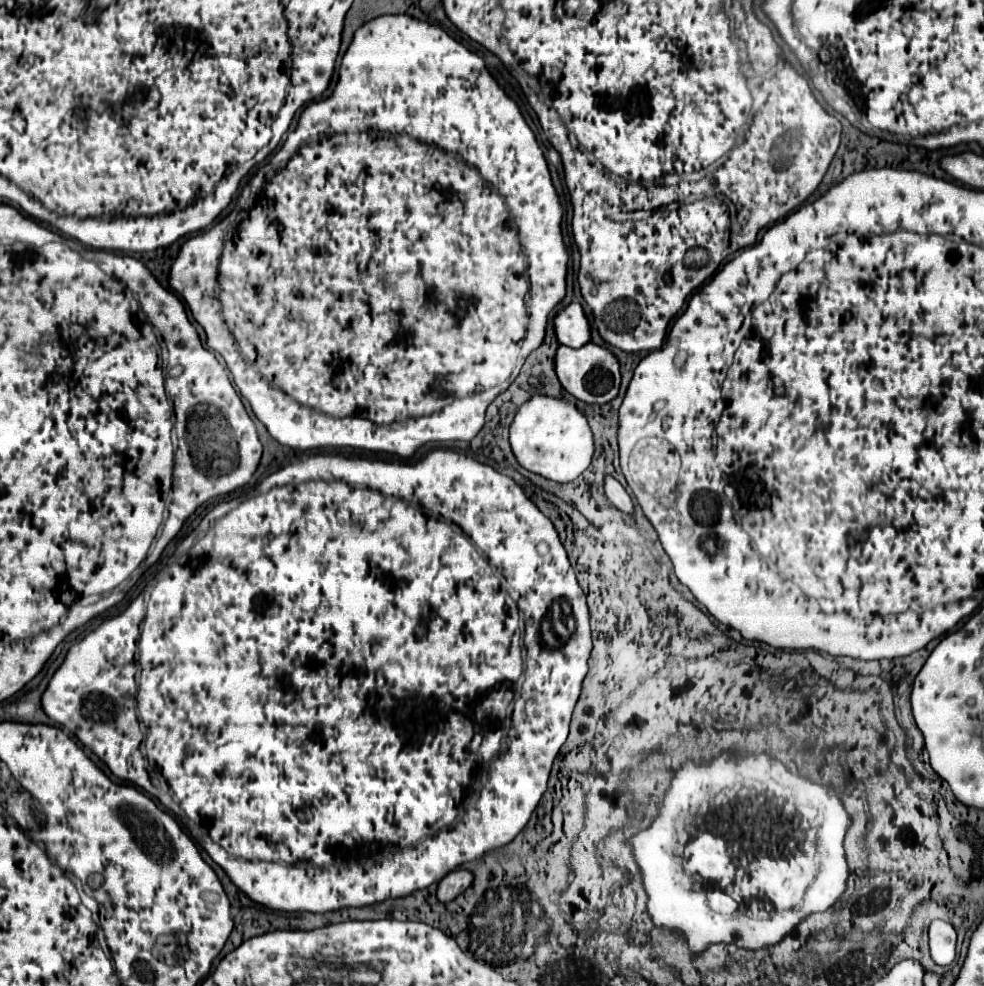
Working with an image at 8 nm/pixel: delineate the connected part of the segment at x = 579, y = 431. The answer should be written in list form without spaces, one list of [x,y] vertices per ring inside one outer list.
[[[544,393],[532,395],[522,403],[510,423],[510,447],[520,467],[556,483],[570,483],[580,477],[594,457],[594,435],[588,417],[574,401],[550,397]]]

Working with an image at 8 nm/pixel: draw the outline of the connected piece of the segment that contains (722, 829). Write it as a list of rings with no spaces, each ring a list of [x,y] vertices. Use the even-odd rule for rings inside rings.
[[[724,751],[720,757],[714,757],[712,761],[684,763],[671,779],[670,788],[664,796],[664,803],[658,809],[658,817],[652,821],[652,825],[648,829],[638,831],[636,835],[628,837],[626,843],[632,847],[634,861],[638,863],[640,873],[642,873],[644,891],[648,895],[646,907],[648,907],[648,915],[652,917],[654,927],[668,929],[678,939],[682,939],[686,943],[692,959],[696,959],[710,945],[718,945],[718,943],[726,943],[726,945],[734,943],[736,947],[748,949],[748,951],[760,951],[766,947],[774,947],[782,939],[792,935],[796,931],[796,927],[812,913],[824,913],[824,911],[832,909],[842,899],[842,895],[846,891],[846,881],[850,877],[846,851],[844,851],[844,837],[846,837],[850,823],[852,823],[852,819],[846,813],[844,803],[832,785],[820,785],[820,783],[814,783],[808,775],[792,773],[792,771],[788,771],[788,767],[784,763],[776,761],[768,753],[736,755],[734,751]],[[826,885],[830,885],[830,889],[826,893],[822,893]]]

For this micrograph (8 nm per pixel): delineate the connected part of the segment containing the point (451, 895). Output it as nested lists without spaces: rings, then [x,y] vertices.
[[[456,869],[456,871],[448,873],[438,885],[438,899],[442,903],[448,903],[448,901],[456,899],[460,893],[464,893],[470,887],[472,879],[474,879],[474,875],[466,869]]]

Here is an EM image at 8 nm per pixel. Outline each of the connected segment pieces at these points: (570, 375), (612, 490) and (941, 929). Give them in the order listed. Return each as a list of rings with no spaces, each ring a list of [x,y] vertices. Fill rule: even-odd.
[[[588,343],[586,347],[572,349],[572,347],[558,347],[556,355],[556,373],[562,387],[580,401],[586,403],[608,403],[618,395],[620,389],[620,363],[616,355],[600,345]]]
[[[606,477],[604,489],[606,489],[606,495],[614,503],[616,509],[620,509],[622,513],[634,515],[634,501],[632,501],[632,497],[624,491],[624,487],[614,477]]]
[[[942,919],[930,925],[930,953],[938,965],[950,965],[956,957],[956,929]]]

